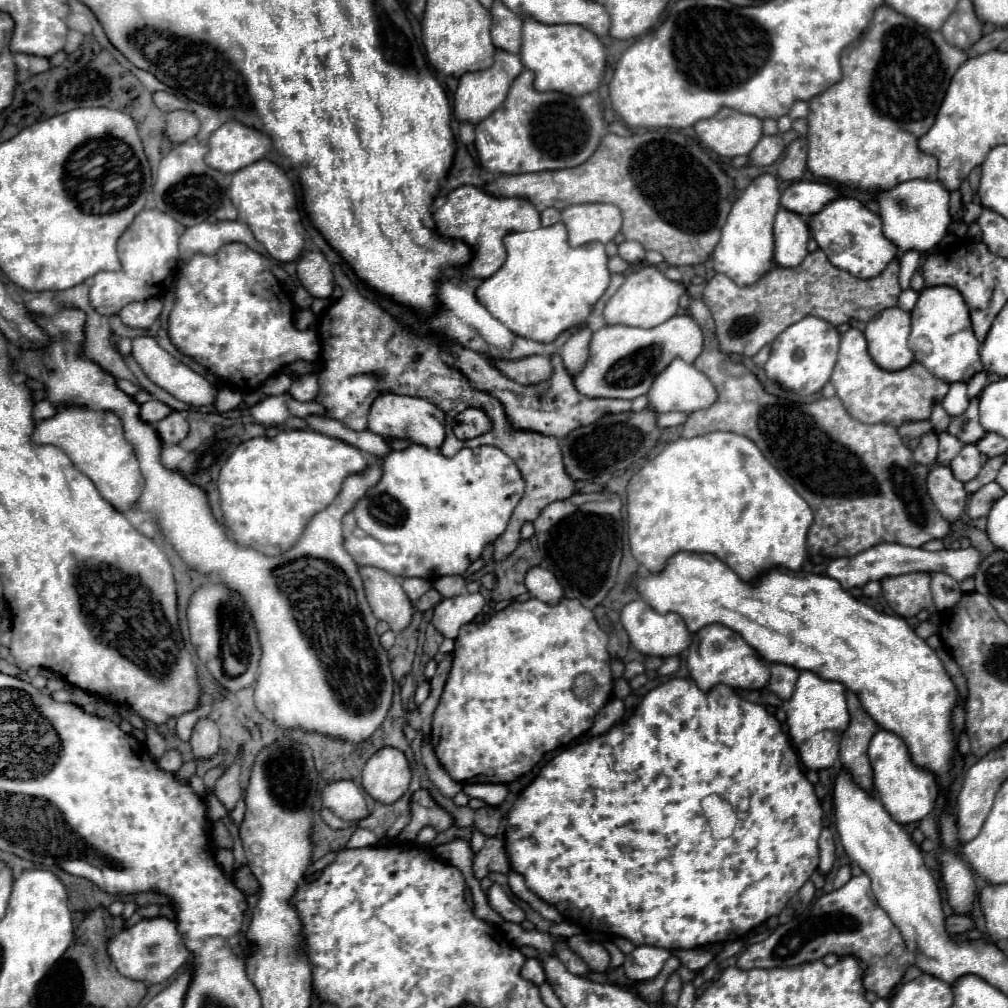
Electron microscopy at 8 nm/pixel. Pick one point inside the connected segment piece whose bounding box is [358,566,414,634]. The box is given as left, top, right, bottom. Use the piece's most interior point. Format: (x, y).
(389, 602)

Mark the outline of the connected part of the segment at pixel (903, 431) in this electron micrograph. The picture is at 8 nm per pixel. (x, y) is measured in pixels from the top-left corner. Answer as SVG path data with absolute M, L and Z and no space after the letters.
M930 420L908 422L908 424L902 424L902 426L898 428L898 434L900 434L902 438L920 438L920 436L924 436L926 432L932 432Z

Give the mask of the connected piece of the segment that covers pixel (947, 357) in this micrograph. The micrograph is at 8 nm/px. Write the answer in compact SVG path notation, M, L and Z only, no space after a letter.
M930 286L918 296L912 310L912 334L908 340L914 358L944 382L968 382L982 370L978 340L972 332L970 310L964 296L952 286Z

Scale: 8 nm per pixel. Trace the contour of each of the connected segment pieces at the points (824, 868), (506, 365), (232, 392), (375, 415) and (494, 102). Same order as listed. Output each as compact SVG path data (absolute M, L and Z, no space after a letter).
M824 828L824 832L820 834L818 846L820 846L820 866L818 868L820 868L820 872L828 874L834 864L834 840L832 840L832 832L828 828Z
M528 356L522 360L514 360L514 362L498 360L498 362L494 362L494 366L498 370L502 370L502 374L506 374L508 378L512 378L524 386L540 384L540 382L548 380L552 374L552 362L546 356Z
M220 388L216 398L214 398L214 408L218 412L228 412L228 410L234 410L242 400L242 394L236 390L236 388Z
M382 394L382 398L376 398L370 408L368 418L368 430L382 436L384 440L406 440L410 444L420 444L430 450L438 450L444 442L444 412L430 404L424 398L412 398L412 396L396 396L396 394Z
M496 50L494 64L488 70L468 72L460 78L458 90L454 94L454 116L460 122L466 120L466 122L472 122L472 124L478 124L482 118L490 116L494 110L498 110L498 106L502 106L514 78L518 78L518 74L522 74L522 70L524 70L524 66L522 66L522 60L520 60L518 54Z

